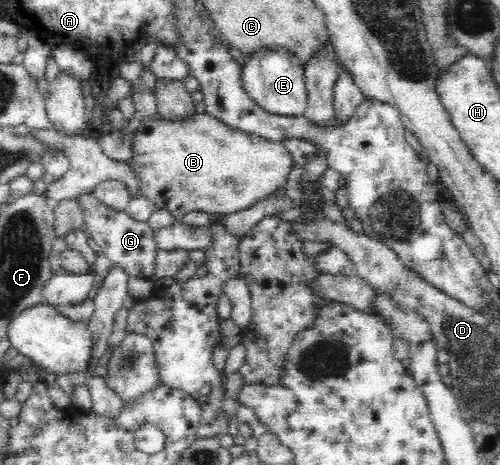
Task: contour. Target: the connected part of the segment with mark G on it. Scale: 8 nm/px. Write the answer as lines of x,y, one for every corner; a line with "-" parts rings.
93,193
83,194
76,198
83,208
84,222
91,234
92,240
100,247
100,251
112,262
119,266
129,276
148,278
158,285
153,276
155,273
155,256
157,242
155,231
144,221
134,220
125,210
114,210
112,207
100,203

